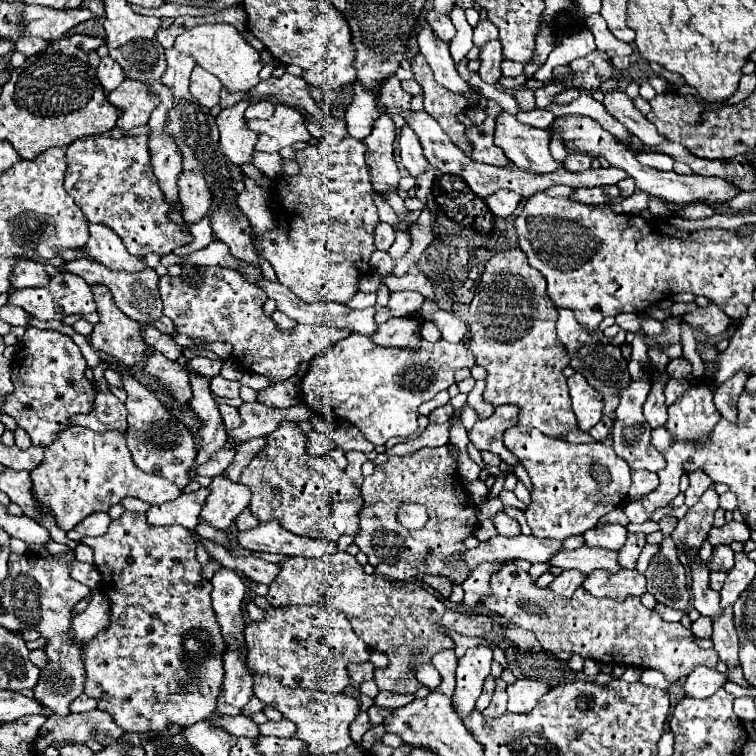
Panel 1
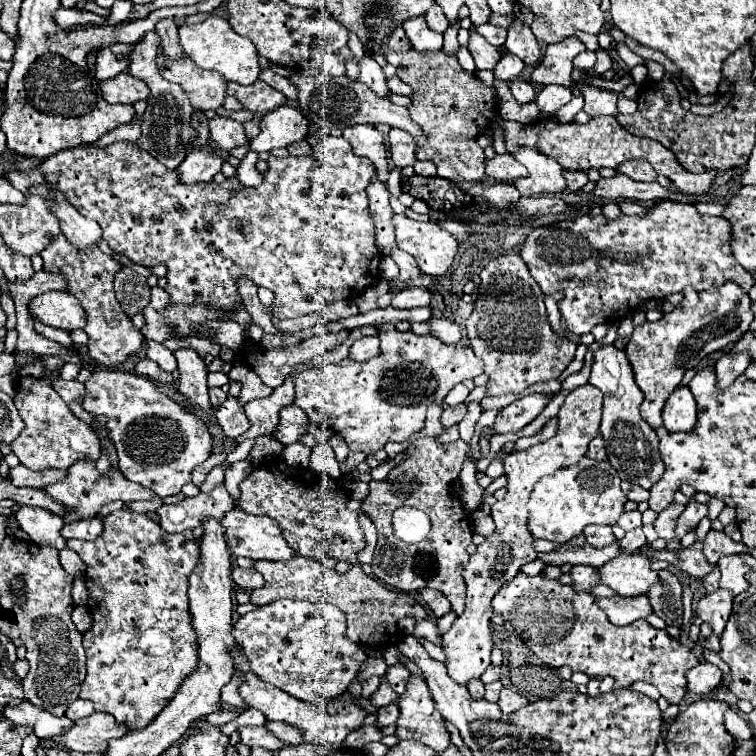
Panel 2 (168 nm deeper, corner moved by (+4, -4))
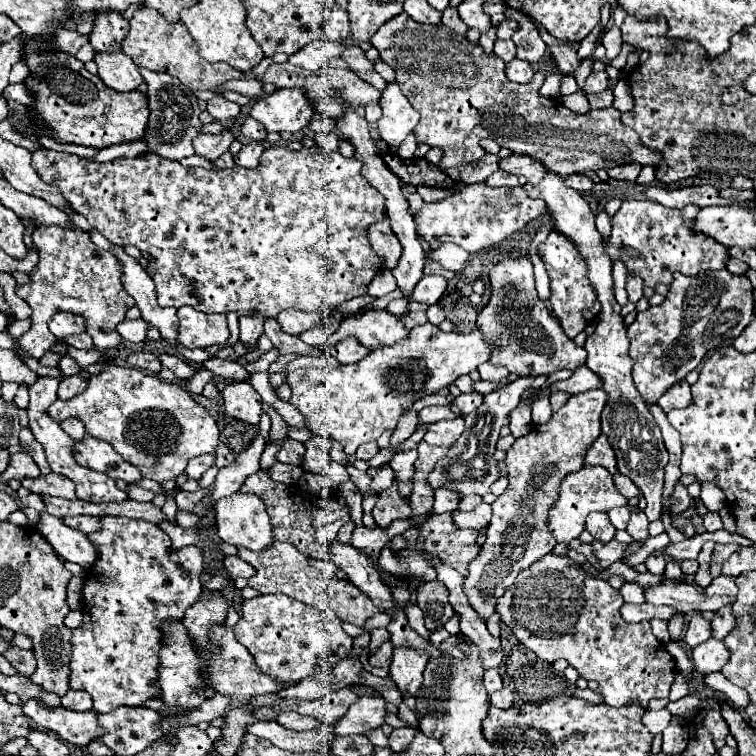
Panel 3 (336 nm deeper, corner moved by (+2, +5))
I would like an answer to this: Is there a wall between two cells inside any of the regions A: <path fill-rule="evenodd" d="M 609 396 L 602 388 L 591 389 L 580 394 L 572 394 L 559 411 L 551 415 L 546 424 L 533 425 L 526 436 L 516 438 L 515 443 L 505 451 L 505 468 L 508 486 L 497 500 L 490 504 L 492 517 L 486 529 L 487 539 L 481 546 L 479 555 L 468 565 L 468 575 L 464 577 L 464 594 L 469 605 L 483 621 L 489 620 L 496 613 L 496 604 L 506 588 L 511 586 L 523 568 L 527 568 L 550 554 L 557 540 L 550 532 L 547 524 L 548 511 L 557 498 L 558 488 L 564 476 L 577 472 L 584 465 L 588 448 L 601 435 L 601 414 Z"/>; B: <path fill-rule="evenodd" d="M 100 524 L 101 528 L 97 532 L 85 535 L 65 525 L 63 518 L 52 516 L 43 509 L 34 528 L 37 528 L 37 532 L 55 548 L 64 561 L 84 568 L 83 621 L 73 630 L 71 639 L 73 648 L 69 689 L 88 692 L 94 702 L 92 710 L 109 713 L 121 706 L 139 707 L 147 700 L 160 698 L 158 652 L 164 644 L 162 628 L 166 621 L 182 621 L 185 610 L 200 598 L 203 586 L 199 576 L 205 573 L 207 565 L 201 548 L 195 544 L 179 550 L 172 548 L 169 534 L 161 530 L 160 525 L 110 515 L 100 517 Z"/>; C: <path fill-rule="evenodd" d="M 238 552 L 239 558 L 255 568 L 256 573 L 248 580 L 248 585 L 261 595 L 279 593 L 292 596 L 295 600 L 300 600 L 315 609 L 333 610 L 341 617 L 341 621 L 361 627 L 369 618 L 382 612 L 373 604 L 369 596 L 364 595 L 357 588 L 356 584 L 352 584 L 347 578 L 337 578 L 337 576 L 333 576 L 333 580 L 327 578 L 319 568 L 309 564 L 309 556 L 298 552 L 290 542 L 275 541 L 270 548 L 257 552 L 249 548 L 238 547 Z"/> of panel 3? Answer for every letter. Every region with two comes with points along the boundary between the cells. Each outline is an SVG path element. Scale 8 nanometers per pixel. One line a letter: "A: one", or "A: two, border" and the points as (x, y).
A: one
B: two, border (88, 535), (87, 539), (95, 549), (96, 558), (85, 572)
C: one

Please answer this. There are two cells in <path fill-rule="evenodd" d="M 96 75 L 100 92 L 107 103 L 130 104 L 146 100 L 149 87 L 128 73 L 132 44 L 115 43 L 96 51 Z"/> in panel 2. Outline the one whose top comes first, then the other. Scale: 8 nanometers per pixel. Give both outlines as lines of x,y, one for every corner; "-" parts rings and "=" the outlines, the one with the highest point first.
115,43
103,46
96,52
96,75
94,77
98,79
98,82
112,79
121,71
128,70
131,64
132,44
=
121,71
112,79
99,82
100,92
107,103
130,104
140,100
146,100
149,96
149,87
142,79
137,79
128,73

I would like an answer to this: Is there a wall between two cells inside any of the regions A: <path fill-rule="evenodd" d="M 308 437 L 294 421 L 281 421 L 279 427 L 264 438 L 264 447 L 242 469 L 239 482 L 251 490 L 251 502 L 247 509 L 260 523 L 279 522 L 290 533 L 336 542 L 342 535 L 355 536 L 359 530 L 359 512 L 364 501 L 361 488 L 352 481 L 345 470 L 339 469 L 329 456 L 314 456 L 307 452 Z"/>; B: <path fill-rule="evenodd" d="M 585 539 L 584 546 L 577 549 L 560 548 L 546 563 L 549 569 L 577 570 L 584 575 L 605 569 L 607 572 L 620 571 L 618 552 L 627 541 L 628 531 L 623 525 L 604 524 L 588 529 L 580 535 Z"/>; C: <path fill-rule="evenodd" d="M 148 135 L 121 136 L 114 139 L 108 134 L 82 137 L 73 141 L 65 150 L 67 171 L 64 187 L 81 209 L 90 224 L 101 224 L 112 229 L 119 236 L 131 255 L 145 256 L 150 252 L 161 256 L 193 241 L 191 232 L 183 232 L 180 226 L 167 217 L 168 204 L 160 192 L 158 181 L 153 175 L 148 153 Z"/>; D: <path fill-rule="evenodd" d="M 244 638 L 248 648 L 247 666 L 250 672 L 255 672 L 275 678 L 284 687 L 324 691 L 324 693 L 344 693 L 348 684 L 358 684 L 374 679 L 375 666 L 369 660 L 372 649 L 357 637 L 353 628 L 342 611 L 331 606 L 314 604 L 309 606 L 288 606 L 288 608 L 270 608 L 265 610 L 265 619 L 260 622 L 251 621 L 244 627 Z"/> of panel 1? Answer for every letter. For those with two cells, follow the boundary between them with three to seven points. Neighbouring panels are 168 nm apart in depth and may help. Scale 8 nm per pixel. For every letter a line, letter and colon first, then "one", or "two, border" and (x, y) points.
A: one
B: two, border (584, 546), (607, 548), (617, 552)
C: one
D: two, border (369, 661), (352, 662), (346, 668), (347, 676), (351, 682)

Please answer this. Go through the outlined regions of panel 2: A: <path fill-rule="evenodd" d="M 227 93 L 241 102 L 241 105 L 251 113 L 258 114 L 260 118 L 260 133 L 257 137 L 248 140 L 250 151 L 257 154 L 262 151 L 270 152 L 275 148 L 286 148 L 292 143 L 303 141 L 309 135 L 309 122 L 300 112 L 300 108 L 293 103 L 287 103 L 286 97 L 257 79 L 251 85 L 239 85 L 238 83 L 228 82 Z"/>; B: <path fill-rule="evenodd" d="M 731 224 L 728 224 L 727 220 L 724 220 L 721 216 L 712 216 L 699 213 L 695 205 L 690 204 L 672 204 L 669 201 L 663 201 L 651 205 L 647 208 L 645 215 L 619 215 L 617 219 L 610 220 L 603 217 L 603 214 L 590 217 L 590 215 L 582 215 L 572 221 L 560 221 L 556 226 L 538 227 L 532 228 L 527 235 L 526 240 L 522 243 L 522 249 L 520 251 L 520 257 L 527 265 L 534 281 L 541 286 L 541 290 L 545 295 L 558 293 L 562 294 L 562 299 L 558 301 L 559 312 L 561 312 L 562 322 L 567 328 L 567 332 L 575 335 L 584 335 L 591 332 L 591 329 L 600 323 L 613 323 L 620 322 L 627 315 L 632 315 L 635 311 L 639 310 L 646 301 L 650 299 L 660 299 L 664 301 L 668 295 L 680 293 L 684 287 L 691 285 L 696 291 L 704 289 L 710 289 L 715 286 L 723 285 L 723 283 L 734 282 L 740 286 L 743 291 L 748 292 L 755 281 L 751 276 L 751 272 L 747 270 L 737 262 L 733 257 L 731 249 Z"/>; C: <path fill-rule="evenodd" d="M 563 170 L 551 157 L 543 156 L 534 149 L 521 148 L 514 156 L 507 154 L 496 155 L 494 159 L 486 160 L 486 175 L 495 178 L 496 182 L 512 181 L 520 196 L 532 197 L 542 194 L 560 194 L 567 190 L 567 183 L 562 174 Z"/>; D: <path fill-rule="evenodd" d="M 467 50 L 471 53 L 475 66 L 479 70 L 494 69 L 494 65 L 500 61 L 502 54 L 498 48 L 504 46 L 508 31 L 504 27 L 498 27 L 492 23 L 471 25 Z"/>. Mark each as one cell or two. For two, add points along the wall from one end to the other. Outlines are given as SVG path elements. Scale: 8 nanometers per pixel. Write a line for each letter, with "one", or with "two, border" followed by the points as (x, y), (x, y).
A: two, border (286, 103), (272, 109), (259, 115)
B: one
C: two, border (514, 155), (514, 158), (526, 168), (527, 176), (518, 177), (513, 182)
D: two, border (476, 26), (475, 29), (497, 48)

